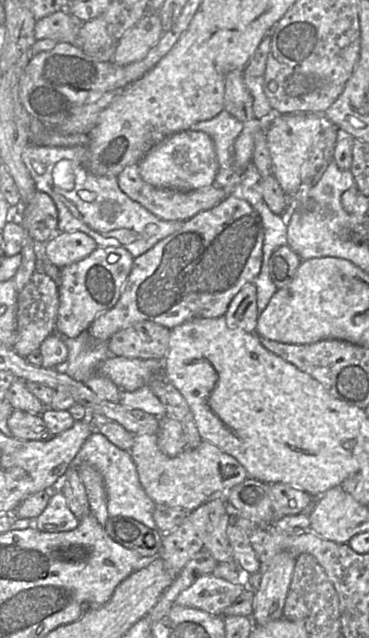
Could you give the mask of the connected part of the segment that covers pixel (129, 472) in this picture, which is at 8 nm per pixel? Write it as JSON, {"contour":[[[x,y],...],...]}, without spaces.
{"contour":[[[94,431],[72,462],[72,466],[76,469],[82,465],[92,466],[102,475],[107,495],[109,517],[130,517],[149,528],[157,529],[153,518],[156,504],[143,489],[130,452],[118,448],[103,434]]]}

